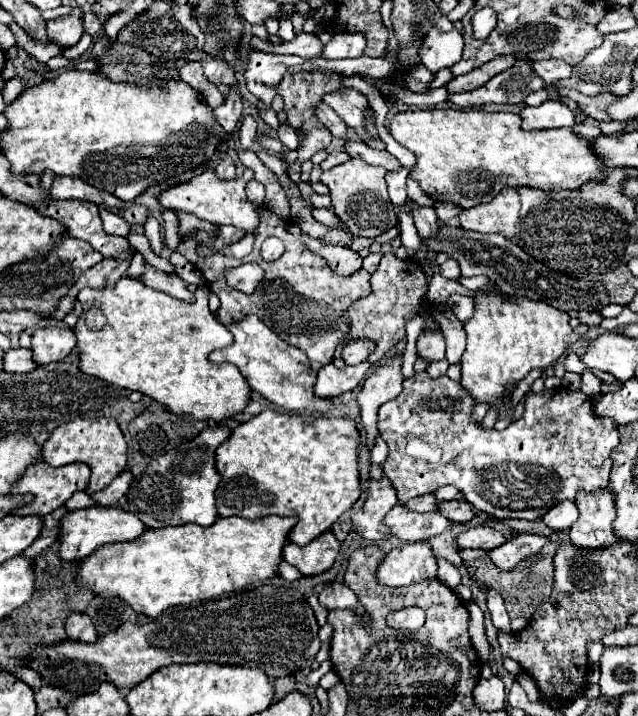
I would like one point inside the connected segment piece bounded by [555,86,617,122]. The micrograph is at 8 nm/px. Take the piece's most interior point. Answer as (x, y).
(595, 106)

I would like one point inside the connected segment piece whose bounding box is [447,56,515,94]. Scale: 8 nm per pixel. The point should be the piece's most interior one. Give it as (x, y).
(475, 78)

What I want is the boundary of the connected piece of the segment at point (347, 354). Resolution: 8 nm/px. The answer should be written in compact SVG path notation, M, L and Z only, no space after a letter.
M355 338L355 340L349 340L347 346L343 348L343 360L345 364L359 364L367 360L367 356L373 350L375 350L375 342L371 342L369 338Z

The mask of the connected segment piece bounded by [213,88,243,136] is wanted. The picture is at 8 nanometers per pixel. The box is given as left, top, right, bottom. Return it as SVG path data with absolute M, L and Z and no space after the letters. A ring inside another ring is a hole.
M233 88L227 94L225 104L221 104L219 108L213 110L215 120L225 128L227 136L231 136L237 130L237 124L241 120L241 110L243 110L243 104L241 104L241 92L239 92L239 88Z

